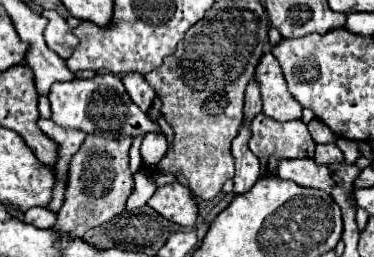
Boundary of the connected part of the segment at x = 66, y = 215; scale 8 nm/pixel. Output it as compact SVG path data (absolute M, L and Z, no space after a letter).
M88 136L70 162L70 176L66 186L66 200L58 210L56 232L68 232L82 238L86 230L112 220L124 210L124 204L134 186L132 170L128 166L128 150L132 140L116 140L100 144L100 138Z

